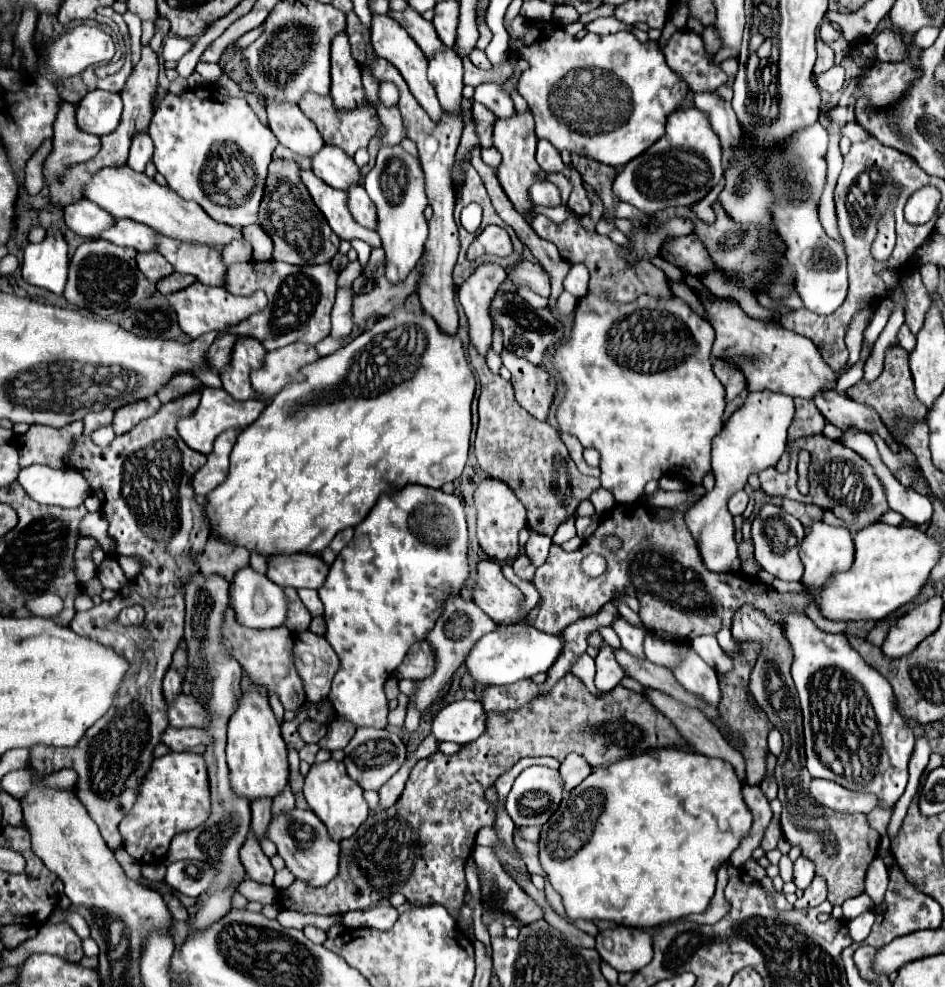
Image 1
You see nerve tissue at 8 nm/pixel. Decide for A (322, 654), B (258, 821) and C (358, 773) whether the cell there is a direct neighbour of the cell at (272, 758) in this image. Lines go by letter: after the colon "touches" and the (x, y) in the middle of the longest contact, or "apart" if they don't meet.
A: apart
B: touches (262, 797)
C: apart

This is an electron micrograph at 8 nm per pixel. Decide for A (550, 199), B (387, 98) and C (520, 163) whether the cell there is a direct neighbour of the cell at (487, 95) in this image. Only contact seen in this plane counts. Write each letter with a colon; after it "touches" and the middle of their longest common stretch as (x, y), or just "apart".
A: apart
B: apart
C: touches (508, 117)

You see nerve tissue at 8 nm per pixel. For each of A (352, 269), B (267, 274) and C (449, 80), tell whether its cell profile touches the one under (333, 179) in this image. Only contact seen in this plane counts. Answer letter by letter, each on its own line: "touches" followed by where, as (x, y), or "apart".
A: apart
B: apart
C: apart

